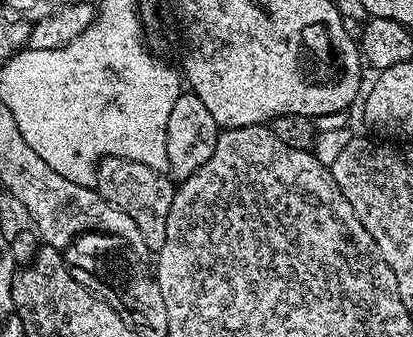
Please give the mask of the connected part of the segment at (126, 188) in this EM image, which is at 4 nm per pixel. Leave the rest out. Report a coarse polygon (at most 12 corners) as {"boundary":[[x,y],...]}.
{"boundary":[[103,158],[96,189],[164,244],[175,183],[127,158]]}

